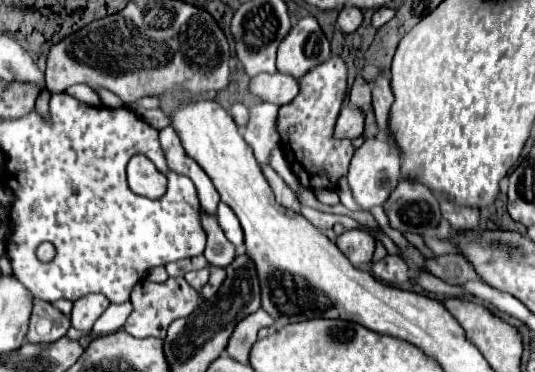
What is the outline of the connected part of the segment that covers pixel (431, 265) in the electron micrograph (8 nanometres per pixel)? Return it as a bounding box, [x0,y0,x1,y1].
[425,255,479,285]

